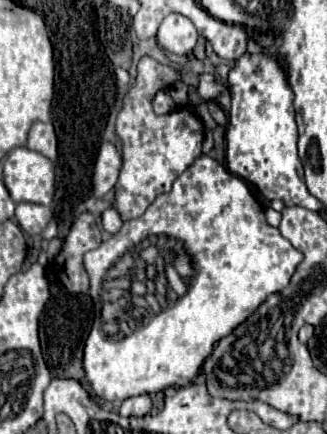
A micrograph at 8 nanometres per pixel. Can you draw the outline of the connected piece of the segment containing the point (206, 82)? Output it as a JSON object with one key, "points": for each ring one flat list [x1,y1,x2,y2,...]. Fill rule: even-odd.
{"points":[[201,73,199,75,199,85,197,85,197,93,201,99,205,101,215,101,223,91,227,91,227,87,215,79,213,73]]}

